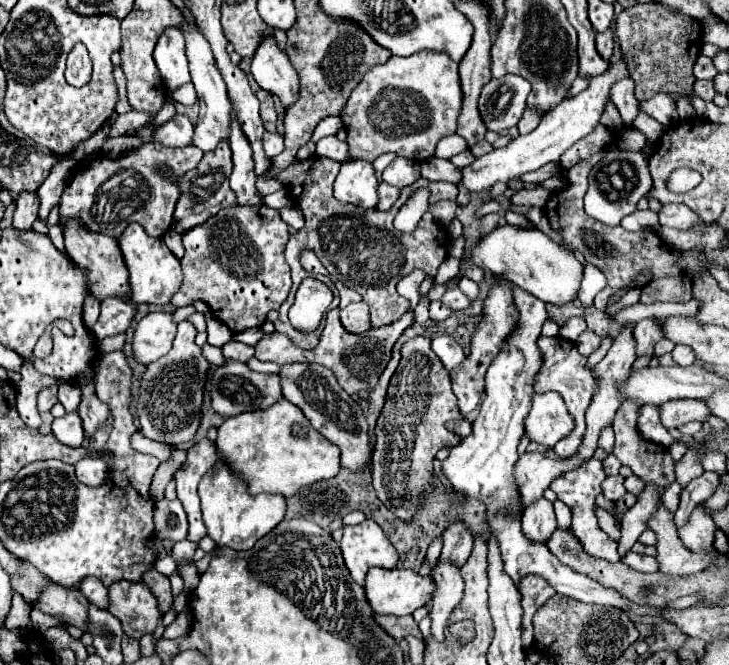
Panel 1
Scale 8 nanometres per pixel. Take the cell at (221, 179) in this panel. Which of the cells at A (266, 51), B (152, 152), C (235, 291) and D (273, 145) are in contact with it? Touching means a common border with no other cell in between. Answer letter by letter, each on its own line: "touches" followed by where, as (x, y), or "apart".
A: apart
B: touches (180, 188)
C: touches (209, 217)
D: apart

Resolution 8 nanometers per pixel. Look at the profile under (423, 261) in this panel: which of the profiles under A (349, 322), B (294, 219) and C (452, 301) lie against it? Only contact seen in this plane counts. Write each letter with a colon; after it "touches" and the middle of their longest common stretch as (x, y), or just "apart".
A: touches (369, 312)
B: touches (302, 213)
C: apart

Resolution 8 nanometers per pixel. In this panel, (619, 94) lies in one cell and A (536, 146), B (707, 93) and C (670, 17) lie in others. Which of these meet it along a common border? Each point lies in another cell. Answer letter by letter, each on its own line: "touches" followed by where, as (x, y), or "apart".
A: touches (613, 83)
B: apart
C: touches (634, 88)

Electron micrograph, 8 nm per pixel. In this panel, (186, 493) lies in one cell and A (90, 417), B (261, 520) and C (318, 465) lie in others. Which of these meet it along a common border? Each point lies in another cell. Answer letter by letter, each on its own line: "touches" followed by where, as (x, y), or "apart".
A: apart
B: touches (199, 497)
C: touches (216, 449)

